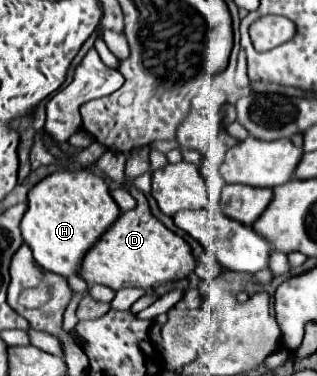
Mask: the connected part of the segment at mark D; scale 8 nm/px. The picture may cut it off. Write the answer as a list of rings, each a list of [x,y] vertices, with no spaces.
[[[133,189],[129,193],[137,199],[137,207],[127,213],[121,213],[109,233],[105,233],[95,243],[91,253],[83,257],[79,275],[89,285],[105,285],[113,291],[119,291],[123,287],[153,289],[191,275],[197,263],[189,243],[149,213],[149,203],[139,189]]]

